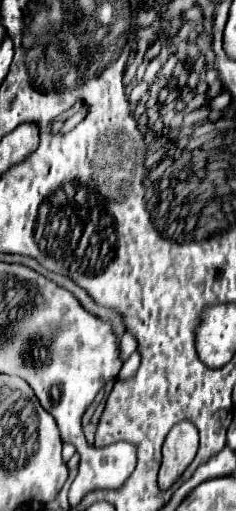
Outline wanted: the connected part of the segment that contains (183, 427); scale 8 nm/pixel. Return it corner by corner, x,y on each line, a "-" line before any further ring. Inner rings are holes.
184,420
176,424
162,446
162,468
158,474
158,486
170,488
180,474
186,470
186,466
194,460
198,450
198,430
192,422

